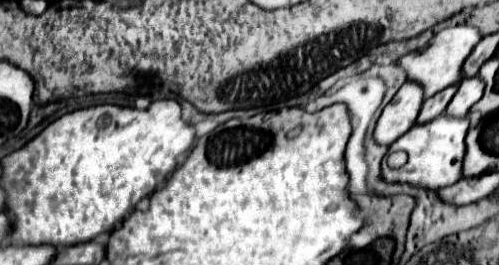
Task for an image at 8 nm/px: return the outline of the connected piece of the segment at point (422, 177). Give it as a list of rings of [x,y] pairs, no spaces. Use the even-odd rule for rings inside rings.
[[[441,113],[429,123],[423,125],[413,125],[405,135],[401,135],[389,151],[407,151],[409,161],[399,167],[399,169],[387,169],[383,165],[383,177],[387,181],[401,181],[401,183],[411,183],[417,187],[427,189],[443,189],[447,185],[453,185],[459,181],[463,175],[463,157],[465,157],[465,135],[469,129],[469,119],[463,117],[447,117],[447,113]]]

